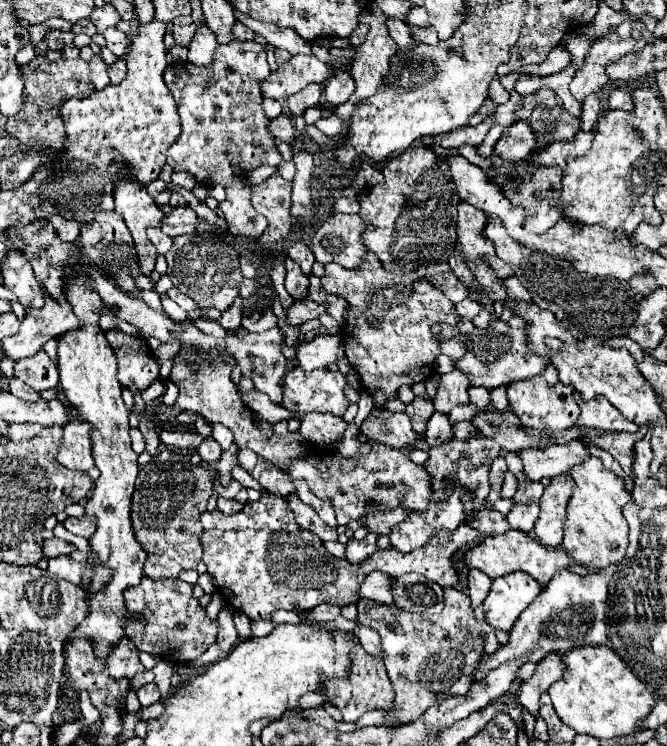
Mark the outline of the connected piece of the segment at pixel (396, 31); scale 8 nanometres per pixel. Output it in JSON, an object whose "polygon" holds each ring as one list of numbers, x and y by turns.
{"polygon":[[387,18,387,28,389,28,391,38,397,42,397,46,401,50,415,46,415,40,411,36,411,30,407,28,407,24,403,20,399,20,399,18]]}

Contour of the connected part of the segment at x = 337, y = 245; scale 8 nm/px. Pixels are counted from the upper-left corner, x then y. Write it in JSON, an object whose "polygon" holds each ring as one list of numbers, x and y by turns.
{"polygon":[[331,214,315,232,311,250,321,264,333,260,345,268,359,268,367,254,363,244,365,230,367,224,357,214]]}

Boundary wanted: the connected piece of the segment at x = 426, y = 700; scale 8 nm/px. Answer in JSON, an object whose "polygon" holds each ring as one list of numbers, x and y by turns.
{"polygon":[[445,588,445,608,431,618,409,614,395,604,375,604,373,600,359,600,357,610,357,620,371,626,381,636,383,662,395,690,395,708,391,714,399,724,417,720,429,706,435,706,441,700,465,694,473,682,471,672,477,666,479,656,499,648,493,628,475,618,469,596,455,588]]}

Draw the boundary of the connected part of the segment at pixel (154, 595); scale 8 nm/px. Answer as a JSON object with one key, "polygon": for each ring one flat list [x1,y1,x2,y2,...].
{"polygon":[[145,576,139,586,123,592,127,608,143,616,143,624,131,624,127,628,127,636,131,636,139,650,159,656,165,662,191,662,217,640,219,622,207,616,199,600,193,598,191,588,191,584,181,580,151,580]]}

